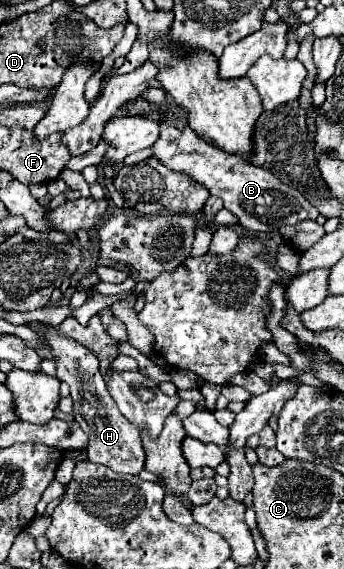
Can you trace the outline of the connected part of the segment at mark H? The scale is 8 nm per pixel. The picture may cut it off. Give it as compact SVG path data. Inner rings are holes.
M41 322L47 326L45 332L41 332L41 338L45 340L45 346L51 350L51 360L55 362L57 378L71 388L71 400L73 400L73 418L79 422L79 426L89 434L89 462L103 464L119 474L133 474L139 476L139 472L145 468L145 450L141 444L141 436L137 426L129 424L129 420L117 410L113 398L109 396L103 376L99 372L99 360L97 356L81 346L77 340L67 338L59 334L51 324Z

